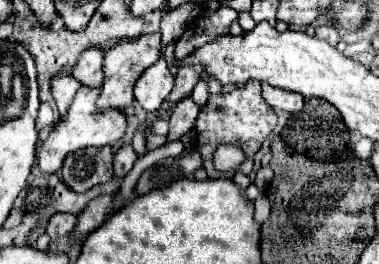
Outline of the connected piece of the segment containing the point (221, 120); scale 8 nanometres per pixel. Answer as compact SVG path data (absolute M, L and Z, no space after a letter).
M248 81L242 87L236 87L234 91L226 93L226 95L210 95L206 105L200 109L200 115L194 123L194 149L202 155L204 161L204 169L208 171L210 179L220 179L224 177L222 173L218 173L210 161L212 153L216 151L218 145L222 143L230 143L230 145L238 145L246 151L246 161L236 169L244 175L248 175L252 171L254 165L254 155L256 151L262 147L264 139L270 135L270 131L276 127L276 113L272 111L272 107L268 107L268 103L262 97L262 89L260 83L256 81Z

